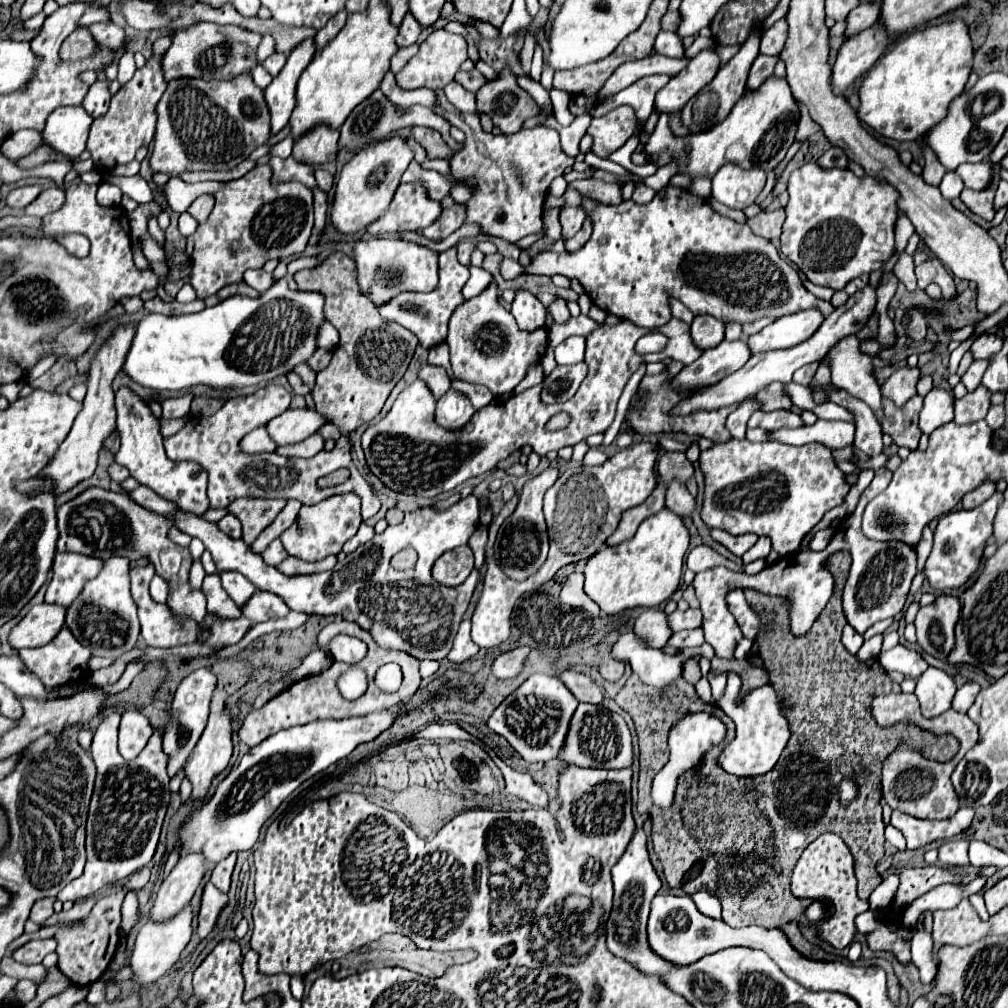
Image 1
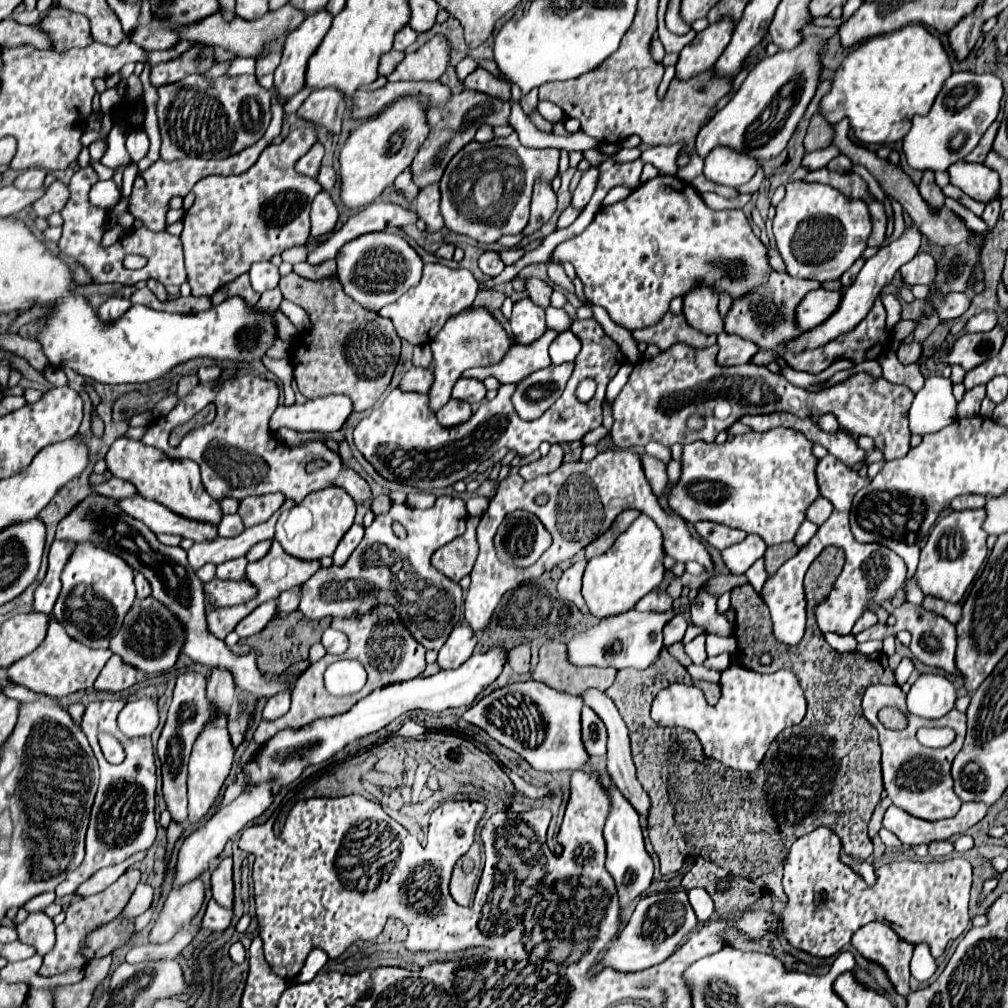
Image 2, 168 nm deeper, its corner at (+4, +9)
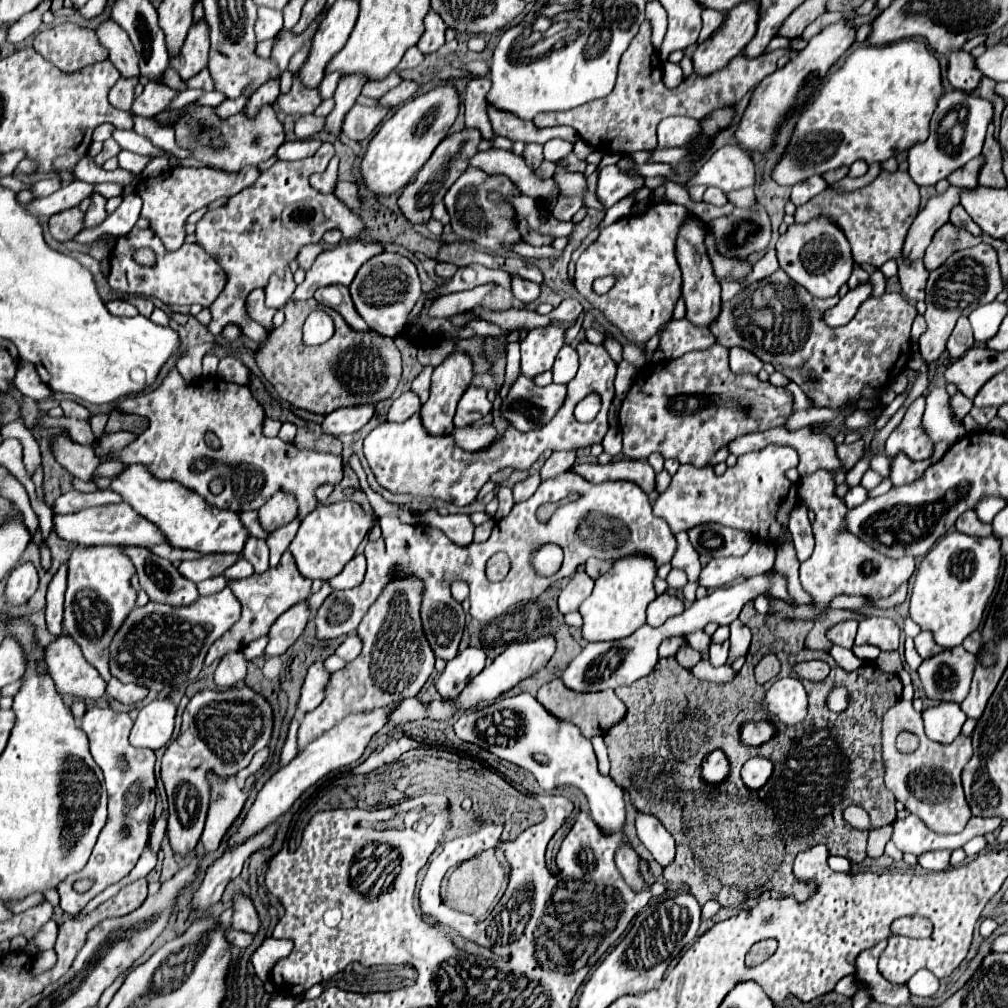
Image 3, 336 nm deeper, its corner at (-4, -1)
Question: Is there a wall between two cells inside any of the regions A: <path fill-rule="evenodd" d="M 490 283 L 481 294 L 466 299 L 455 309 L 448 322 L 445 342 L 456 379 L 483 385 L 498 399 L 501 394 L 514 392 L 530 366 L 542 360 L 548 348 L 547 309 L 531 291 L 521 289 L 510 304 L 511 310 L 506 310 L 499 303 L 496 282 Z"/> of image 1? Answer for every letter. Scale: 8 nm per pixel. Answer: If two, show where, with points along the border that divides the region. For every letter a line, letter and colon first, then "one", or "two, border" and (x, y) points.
A: two, border (510, 310), (516, 325), (521, 330), (530, 332), (539, 327), (545, 329)

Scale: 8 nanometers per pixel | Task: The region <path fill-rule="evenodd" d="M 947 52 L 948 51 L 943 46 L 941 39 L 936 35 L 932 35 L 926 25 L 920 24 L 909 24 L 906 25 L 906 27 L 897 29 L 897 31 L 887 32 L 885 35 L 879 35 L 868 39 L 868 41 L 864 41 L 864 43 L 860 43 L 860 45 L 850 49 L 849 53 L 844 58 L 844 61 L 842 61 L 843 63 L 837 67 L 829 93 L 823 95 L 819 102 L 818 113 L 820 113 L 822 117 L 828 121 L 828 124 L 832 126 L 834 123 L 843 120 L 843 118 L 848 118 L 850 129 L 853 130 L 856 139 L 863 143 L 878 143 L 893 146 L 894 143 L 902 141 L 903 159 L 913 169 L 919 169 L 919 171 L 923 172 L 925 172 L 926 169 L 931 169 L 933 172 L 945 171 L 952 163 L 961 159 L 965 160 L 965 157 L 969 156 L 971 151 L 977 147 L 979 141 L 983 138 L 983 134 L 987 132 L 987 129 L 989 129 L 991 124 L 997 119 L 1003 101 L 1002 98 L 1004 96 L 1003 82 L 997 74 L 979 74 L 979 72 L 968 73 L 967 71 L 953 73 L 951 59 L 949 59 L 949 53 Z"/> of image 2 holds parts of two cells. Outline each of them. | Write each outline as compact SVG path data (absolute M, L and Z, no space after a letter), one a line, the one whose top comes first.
M909 24L897 31L868 39L850 49L843 63L837 67L829 93L823 95L819 102L818 113L832 126L843 118L848 118L850 129L856 139L863 143L893 146L910 131L915 114L924 115L931 109L945 86L945 81L953 74L947 52L941 39L932 35L926 25L920 24Z
M961 71L953 73L945 81L945 86L933 102L931 109L924 115L915 114L912 126L904 139L902 139L903 159L913 169L925 172L931 169L933 172L945 171L948 167L961 159L969 156L977 147L983 134L995 122L1001 108L1004 86L1002 79L997 74Z

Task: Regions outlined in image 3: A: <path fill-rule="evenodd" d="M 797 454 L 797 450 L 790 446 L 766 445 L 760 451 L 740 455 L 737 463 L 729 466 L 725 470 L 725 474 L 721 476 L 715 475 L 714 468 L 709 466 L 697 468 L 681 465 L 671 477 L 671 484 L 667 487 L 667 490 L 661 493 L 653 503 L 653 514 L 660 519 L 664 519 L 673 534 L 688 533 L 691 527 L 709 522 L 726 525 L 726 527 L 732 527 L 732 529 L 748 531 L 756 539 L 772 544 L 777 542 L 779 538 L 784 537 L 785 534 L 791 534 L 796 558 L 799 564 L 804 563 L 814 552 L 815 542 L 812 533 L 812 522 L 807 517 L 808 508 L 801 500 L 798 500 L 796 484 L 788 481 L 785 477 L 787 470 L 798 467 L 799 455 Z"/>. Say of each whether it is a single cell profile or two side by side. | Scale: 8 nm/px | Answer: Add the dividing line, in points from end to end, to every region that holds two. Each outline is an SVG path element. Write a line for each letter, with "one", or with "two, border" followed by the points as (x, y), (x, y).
A: two, border (798, 500), (787, 515), (786, 529), (788, 533)

